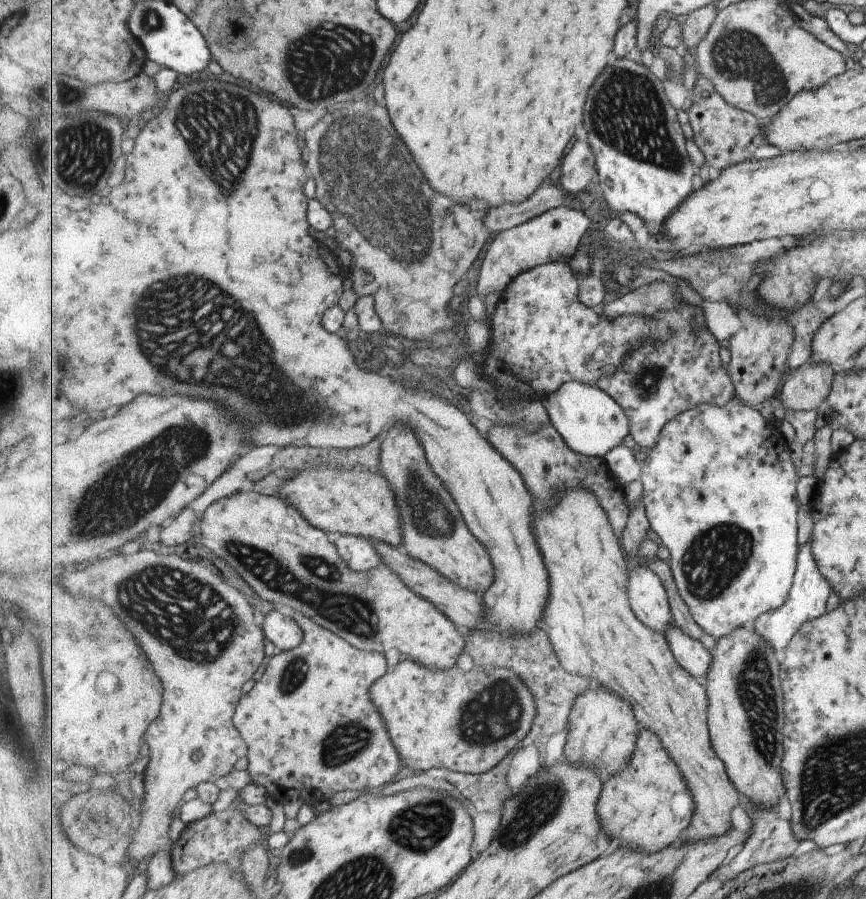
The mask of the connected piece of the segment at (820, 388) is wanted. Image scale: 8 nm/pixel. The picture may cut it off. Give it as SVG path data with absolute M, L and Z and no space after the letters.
M805 364L793 378L784 383L779 398L783 407L792 412L820 410L831 390L835 371L827 364Z

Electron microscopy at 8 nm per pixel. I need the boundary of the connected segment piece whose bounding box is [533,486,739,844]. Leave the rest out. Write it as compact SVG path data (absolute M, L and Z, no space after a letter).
M583 486L567 488L557 506L535 510L533 528L551 580L551 596L545 608L544 626L563 668L575 676L585 676L631 702L639 726L655 732L665 750L669 751L671 758L680 766L681 774L685 776L685 782L695 800L695 814L687 830L681 834L680 844L693 844L697 840L725 836L733 828L731 810L739 806L739 790L733 786L725 763L712 743L708 722L708 692L704 683L693 678L680 665L668 639L637 618L629 596L630 560L624 553L622 543L617 538L599 498Z

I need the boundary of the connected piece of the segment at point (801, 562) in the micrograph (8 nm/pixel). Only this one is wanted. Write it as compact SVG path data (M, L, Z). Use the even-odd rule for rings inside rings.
M810 541L805 544L798 552L798 567L796 577L794 578L793 590L785 602L783 608L777 610L769 610L767 614L763 614L757 622L755 622L755 630L757 634L761 634L777 652L783 656L793 638L797 636L801 626L805 626L805 622L819 618L825 610L825 602L829 598L829 583L823 576L820 570L817 570L813 553L811 550Z

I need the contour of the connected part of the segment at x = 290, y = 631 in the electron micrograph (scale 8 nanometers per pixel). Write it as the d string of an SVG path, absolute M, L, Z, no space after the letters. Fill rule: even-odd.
M276 609L269 611L263 619L263 633L278 652L284 653L299 648L304 641L304 632L293 617L287 617Z

